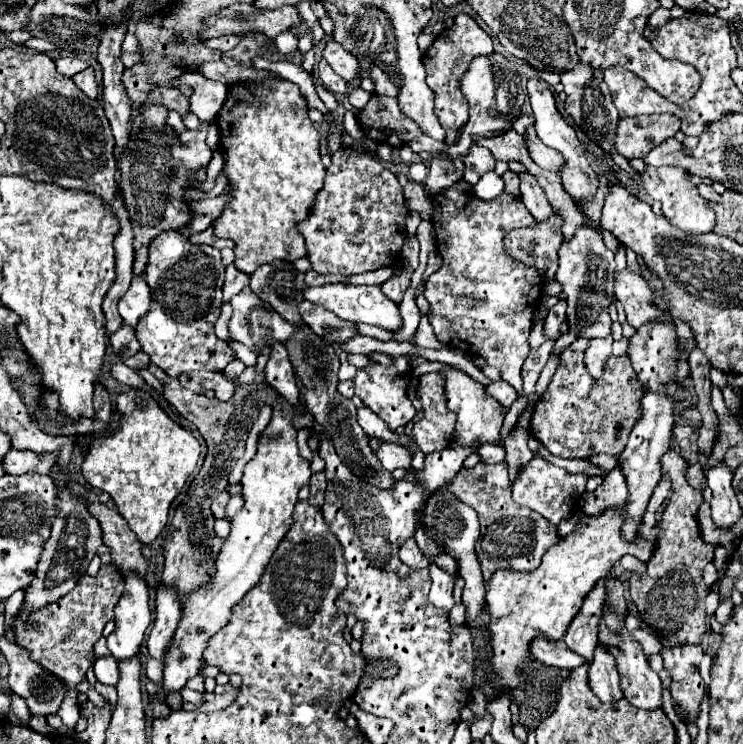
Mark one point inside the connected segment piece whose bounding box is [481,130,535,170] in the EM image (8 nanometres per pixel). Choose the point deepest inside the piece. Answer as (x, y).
(508, 146)

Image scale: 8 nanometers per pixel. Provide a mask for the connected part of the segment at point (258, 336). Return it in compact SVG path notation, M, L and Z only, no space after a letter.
M249 286L231 298L231 306L233 316L229 332L233 340L243 342L257 354L269 354L273 344L287 340L297 330L293 324L279 318L267 302L251 292Z

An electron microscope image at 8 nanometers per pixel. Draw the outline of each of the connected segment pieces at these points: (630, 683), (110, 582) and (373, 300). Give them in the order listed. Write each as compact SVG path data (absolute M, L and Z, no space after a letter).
M607 606L605 610L605 618L603 622L607 624L607 628L619 636L619 656L617 656L617 670L619 670L619 676L621 676L621 690L625 694L625 698L635 706L635 708L643 708L643 710L655 710L655 708L661 708L663 700L661 700L661 680L657 676L655 670L651 670L651 666L647 664L647 656L643 654L643 648L633 640L631 632L625 628L625 616L619 616L613 608Z
M101 564L97 576L83 574L77 586L59 602L49 604L37 612L21 612L15 618L15 642L31 652L45 670L63 680L67 688L75 688L85 680L85 672L93 658L93 644L101 638L105 624L113 618L113 608L123 594L125 580L111 564Z
M327 284L319 288L305 288L305 298L313 304L325 306L327 310L335 312L343 320L351 320L357 324L373 324L387 332L399 332L403 328L403 320L395 302L383 296L379 286L347 286L347 284Z

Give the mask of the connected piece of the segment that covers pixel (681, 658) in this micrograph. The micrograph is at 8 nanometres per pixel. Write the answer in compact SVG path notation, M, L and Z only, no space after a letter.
M675 646L661 650L665 668L671 672L671 696L683 710L683 716L695 720L703 700L703 680L699 662L703 658L701 646Z

